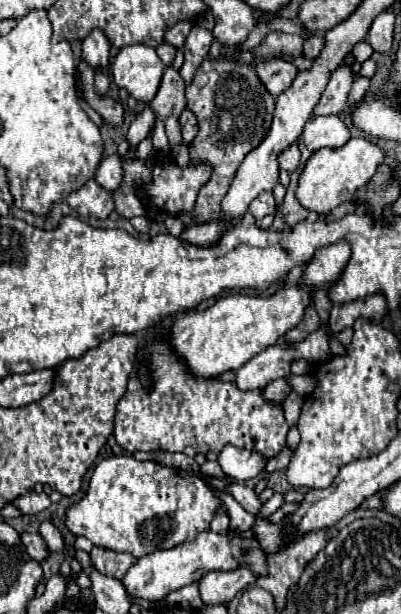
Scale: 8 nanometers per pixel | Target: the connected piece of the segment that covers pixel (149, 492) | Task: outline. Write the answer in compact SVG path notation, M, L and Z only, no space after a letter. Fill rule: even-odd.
M112 455L96 465L88 493L66 513L66 525L74 535L84 535L94 545L104 545L106 549L132 553L140 559L158 549L170 549L184 541L196 539L200 531L206 531L210 527L214 511L220 505L222 501L200 477L188 475L182 469L164 467L154 461L136 461L132 455Z

